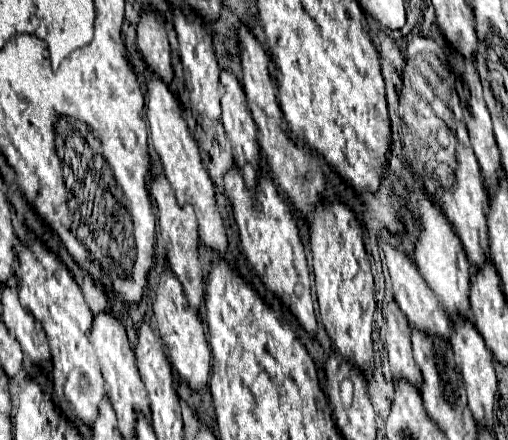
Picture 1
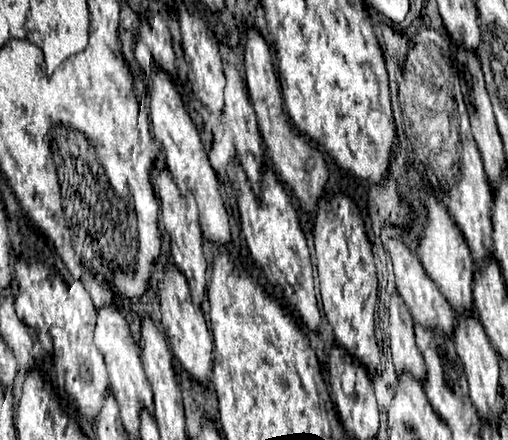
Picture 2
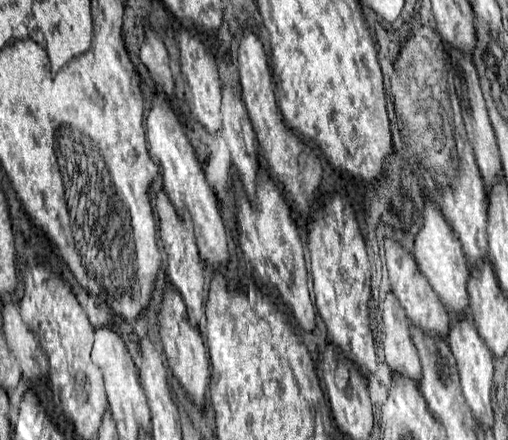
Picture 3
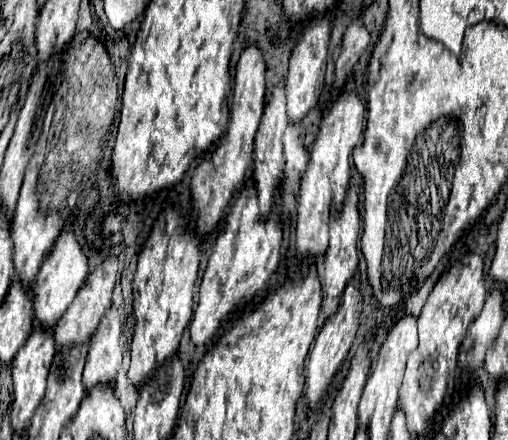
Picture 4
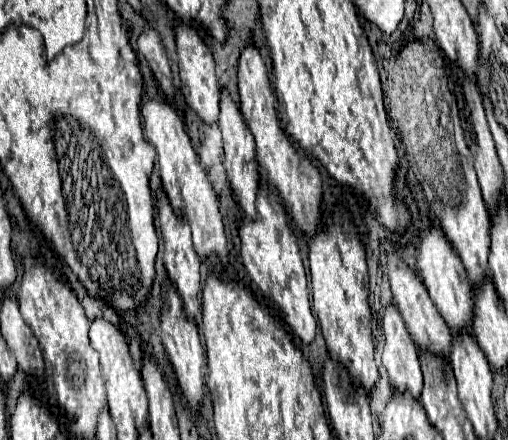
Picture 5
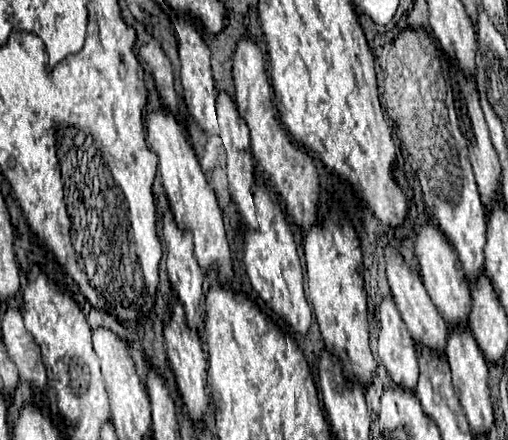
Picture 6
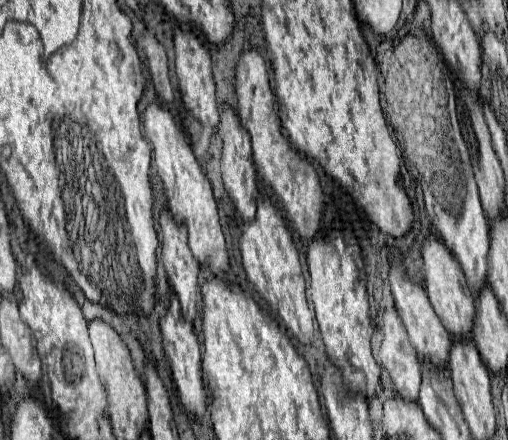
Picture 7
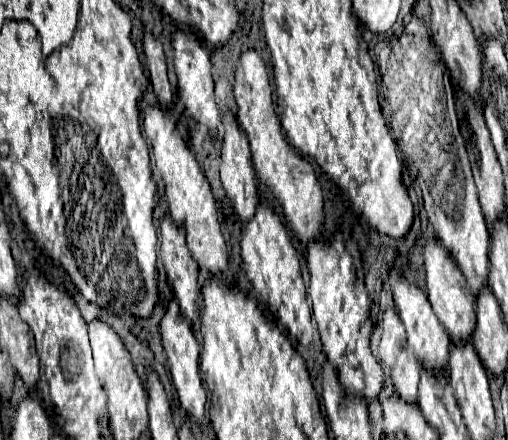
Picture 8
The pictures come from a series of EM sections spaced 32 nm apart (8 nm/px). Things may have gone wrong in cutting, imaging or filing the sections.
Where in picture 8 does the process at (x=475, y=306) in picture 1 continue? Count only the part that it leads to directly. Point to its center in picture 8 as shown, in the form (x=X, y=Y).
(x=493, y=343)

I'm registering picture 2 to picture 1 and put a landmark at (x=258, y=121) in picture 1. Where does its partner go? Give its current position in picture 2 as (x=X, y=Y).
(x=262, y=113)

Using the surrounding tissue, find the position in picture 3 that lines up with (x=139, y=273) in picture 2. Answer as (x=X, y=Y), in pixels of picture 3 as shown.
(x=137, y=291)

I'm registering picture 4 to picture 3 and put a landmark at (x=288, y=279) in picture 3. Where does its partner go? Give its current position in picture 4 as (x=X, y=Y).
(x=221, y=293)

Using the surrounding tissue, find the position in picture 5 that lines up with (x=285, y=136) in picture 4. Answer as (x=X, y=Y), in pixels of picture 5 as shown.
(x=221, y=137)

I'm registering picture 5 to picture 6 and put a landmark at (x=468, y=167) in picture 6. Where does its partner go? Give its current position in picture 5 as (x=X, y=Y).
(x=472, y=176)

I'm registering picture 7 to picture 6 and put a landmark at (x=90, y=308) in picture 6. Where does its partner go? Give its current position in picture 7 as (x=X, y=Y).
(x=86, y=299)

